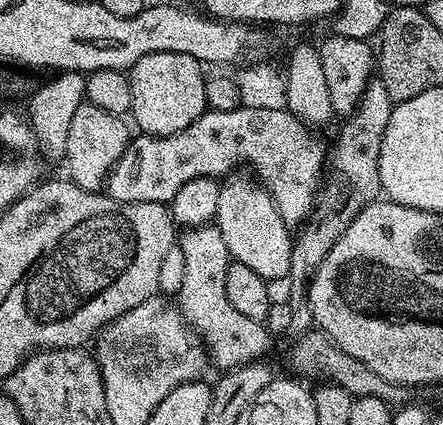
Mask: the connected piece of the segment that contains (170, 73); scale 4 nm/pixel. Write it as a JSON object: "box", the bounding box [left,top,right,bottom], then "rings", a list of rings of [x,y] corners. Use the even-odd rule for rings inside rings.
{"box":[128,53,207,135],"rings":[[[147,53],[128,72],[131,81],[132,122],[136,130],[146,135],[174,135],[207,110],[205,81],[202,64],[187,53]],[[134,119],[134,120],[133,120]]]}

